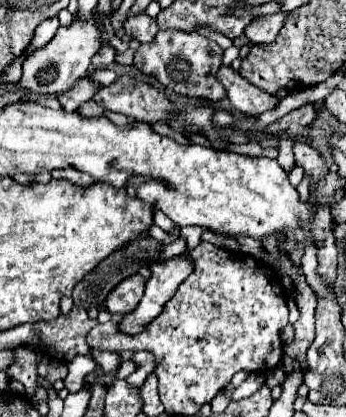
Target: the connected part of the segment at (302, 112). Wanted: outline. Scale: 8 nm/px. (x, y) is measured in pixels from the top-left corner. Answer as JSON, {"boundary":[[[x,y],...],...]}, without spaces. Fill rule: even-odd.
{"boundary":[[[306,103],[306,105],[302,105],[300,109],[294,110],[292,113],[288,113],[286,117],[278,119],[276,123],[272,123],[272,125],[268,127],[268,131],[276,133],[276,135],[280,135],[280,133],[284,131],[286,135],[296,137],[296,135],[302,133],[302,129],[304,129],[314,117],[316,117],[314,103]]]}

